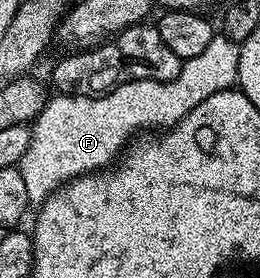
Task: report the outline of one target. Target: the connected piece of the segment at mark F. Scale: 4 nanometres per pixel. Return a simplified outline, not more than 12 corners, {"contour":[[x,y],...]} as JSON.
{"contour":[[215,35],[170,81],[57,95],[19,162],[30,202],[112,166],[237,85],[241,46]]}

